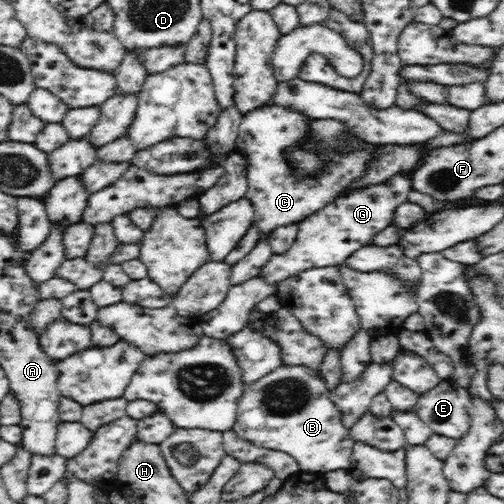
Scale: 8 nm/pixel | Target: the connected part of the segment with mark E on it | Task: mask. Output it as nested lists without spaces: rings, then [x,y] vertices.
[[[442,381],[419,395],[413,412],[434,433],[459,439],[471,425],[471,398],[464,388],[451,381]]]

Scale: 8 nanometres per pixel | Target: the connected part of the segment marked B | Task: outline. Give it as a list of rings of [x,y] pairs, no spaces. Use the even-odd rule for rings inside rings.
[[[282,364],[254,384],[245,386],[239,398],[236,420],[231,429],[240,438],[252,444],[293,456],[300,471],[323,474],[338,469],[348,470],[355,442],[351,439],[349,429],[342,424],[340,411],[329,396],[330,390],[318,373],[305,366]]]

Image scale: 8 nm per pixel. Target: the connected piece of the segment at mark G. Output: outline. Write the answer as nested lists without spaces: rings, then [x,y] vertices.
[[[396,174],[386,183],[348,191],[297,223],[298,234],[292,247],[286,252],[274,253],[262,266],[259,276],[268,284],[275,286],[308,268],[341,265],[356,250],[370,245],[372,238],[384,228],[391,226],[394,211],[400,204],[408,201],[408,193],[411,190],[409,178],[405,174]]]

